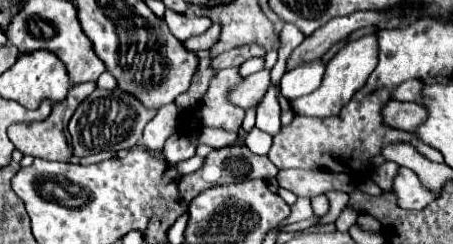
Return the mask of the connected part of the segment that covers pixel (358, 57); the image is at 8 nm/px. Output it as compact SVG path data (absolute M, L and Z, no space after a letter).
M370 33L366 37L354 39L350 43L346 43L336 55L334 59L326 65L326 73L324 73L324 81L322 85L312 91L310 95L304 95L296 101L290 101L290 107L298 113L298 115L308 115L308 117L332 117L338 115L338 111L356 95L356 91L366 83L368 75L374 71L376 67L376 59L378 59L378 39L376 33Z

